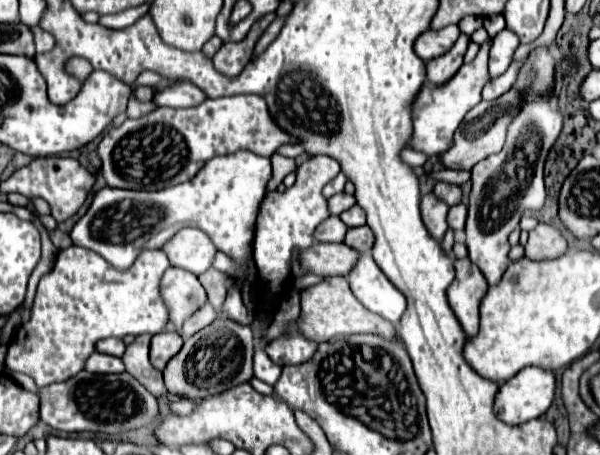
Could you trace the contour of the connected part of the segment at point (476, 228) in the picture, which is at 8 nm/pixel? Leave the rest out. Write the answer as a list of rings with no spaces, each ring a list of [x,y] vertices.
[[[538,47],[526,59],[516,87],[522,91],[526,103],[518,117],[508,127],[506,145],[500,153],[486,157],[476,163],[472,169],[472,193],[470,193],[470,209],[466,221],[466,245],[468,257],[478,269],[484,273],[488,285],[496,285],[510,259],[510,243],[508,235],[518,227],[518,221],[526,209],[540,209],[546,199],[544,189],[544,161],[558,139],[562,127],[562,113],[558,111],[554,99],[556,95],[548,95],[554,85],[556,61],[550,55],[548,47]]]

